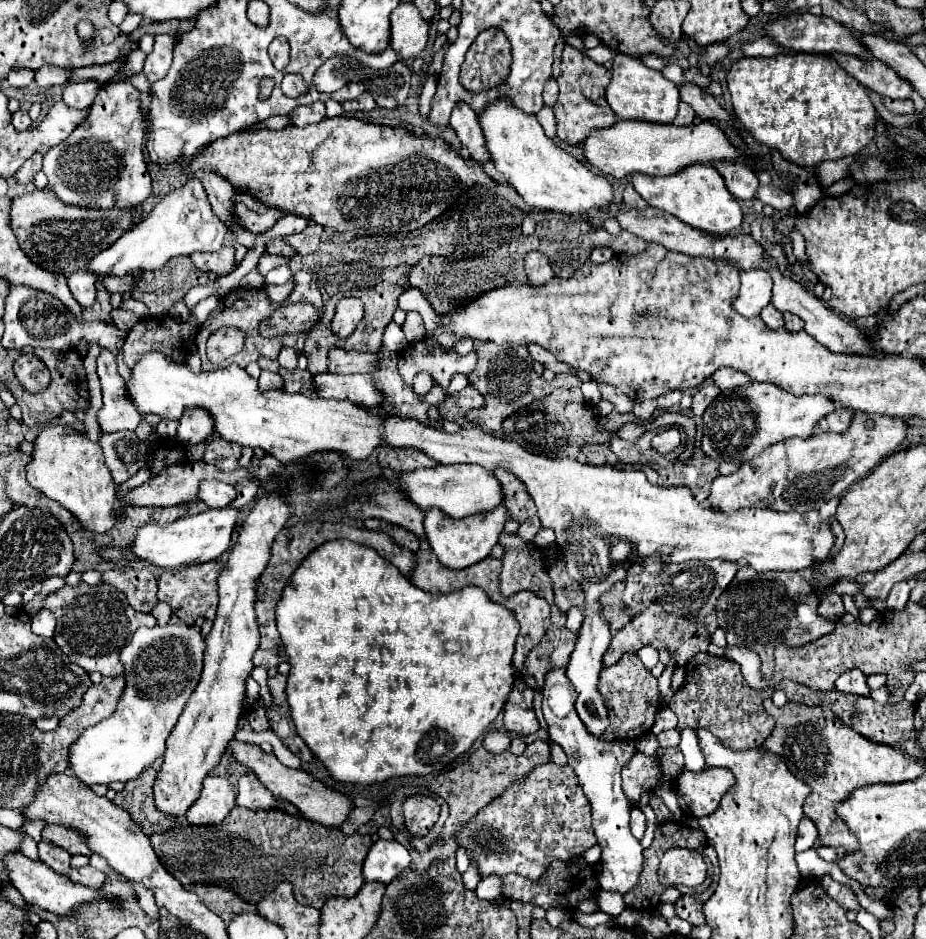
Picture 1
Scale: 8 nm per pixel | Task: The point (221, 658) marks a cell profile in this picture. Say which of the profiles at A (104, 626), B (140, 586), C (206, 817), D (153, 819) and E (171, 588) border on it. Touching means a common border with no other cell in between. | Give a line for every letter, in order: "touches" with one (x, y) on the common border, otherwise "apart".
A: apart
B: apart
C: touches (198, 795)
D: touches (154, 801)
E: touches (217, 591)

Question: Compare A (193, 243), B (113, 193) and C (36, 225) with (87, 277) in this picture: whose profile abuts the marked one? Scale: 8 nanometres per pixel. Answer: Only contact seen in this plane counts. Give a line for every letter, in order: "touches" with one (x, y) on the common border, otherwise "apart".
A: touches (92, 272)
B: apart
C: touches (75, 270)

